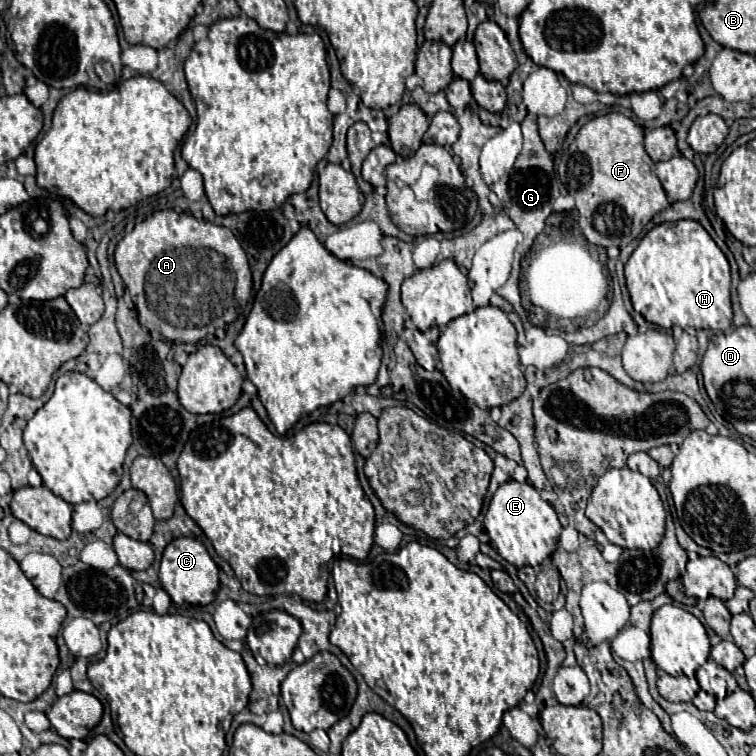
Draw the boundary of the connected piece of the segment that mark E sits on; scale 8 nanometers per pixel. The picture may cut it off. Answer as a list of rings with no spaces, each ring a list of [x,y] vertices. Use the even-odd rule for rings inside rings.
[[[508,480],[496,490],[490,500],[488,512],[484,516],[484,530],[504,560],[518,568],[526,564],[536,568],[556,550],[562,526],[552,504],[542,500],[540,492],[532,488],[532,484]]]

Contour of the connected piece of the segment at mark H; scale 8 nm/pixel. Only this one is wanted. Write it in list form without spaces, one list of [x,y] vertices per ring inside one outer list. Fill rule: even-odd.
[[[696,220],[654,226],[632,252],[624,274],[634,310],[664,330],[672,326],[728,330],[732,326],[728,260]]]

